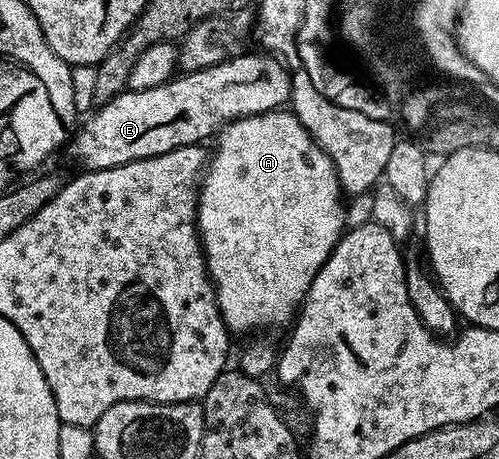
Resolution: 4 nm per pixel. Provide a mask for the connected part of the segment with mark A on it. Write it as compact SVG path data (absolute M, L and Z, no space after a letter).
M280 108L270 110L268 114L253 114L248 118L239 118L236 122L227 123L214 139L215 151L210 151L209 165L201 179L199 205L195 207L195 225L199 227L199 241L203 243L207 274L211 277L211 285L215 287L215 302L219 305L219 315L223 317L223 322L232 335L247 334L250 330L263 330L266 326L286 327L296 317L297 307L307 297L307 289L313 284L317 272L323 267L345 230L345 206L342 201L339 203L341 187L333 160L303 126L302 117L298 113L290 114L289 111L290 109Z

